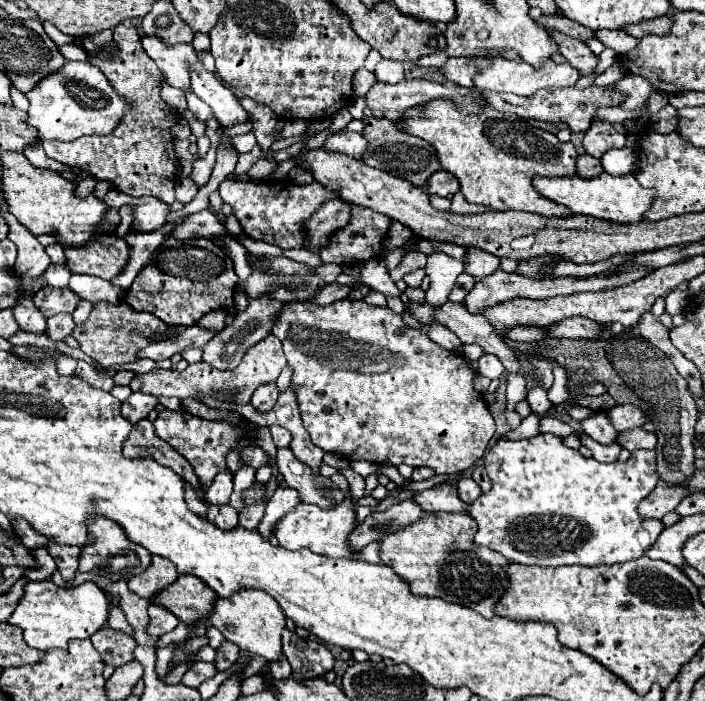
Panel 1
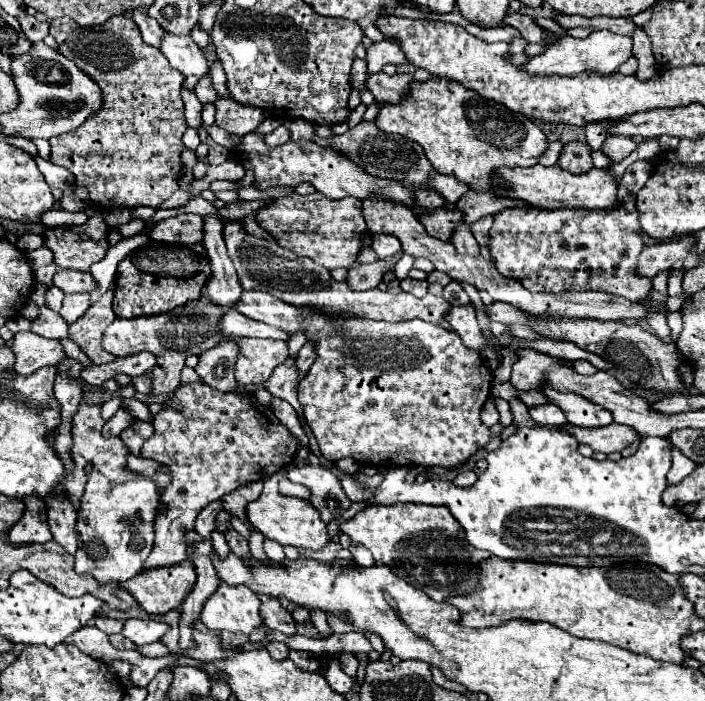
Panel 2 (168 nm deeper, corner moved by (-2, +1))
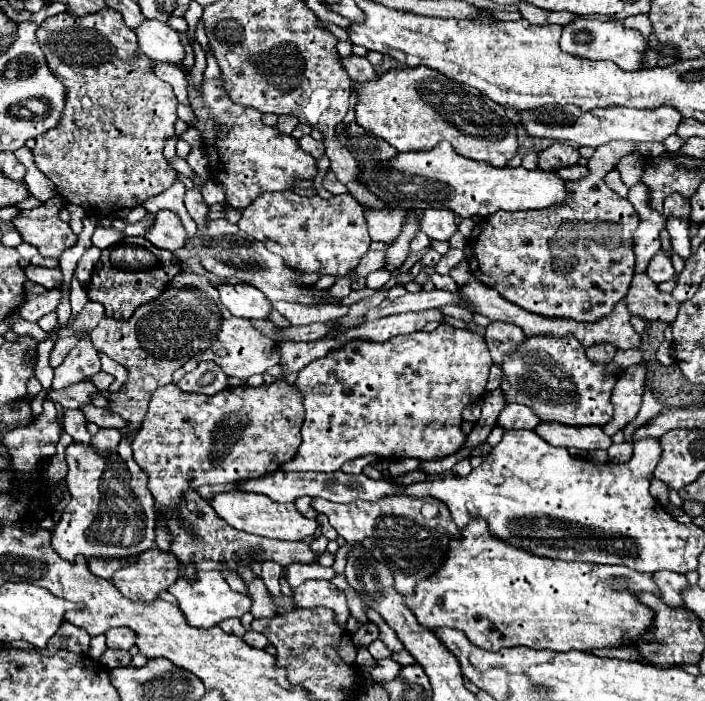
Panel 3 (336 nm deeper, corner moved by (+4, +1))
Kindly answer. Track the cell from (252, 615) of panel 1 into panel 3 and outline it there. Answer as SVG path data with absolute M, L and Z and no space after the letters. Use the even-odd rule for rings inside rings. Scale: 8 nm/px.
M199 572L197 582L193 586L189 586L183 574L179 574L179 580L169 588L169 592L179 600L181 612L185 614L187 622L195 628L213 628L225 618L241 618L245 612L249 612L253 604L247 594L231 590L221 572Z

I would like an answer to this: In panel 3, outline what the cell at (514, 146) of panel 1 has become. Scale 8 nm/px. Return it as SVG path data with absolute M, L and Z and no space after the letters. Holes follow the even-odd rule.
M425 66L389 70L387 74L379 76L377 82L355 84L355 90L359 94L359 102L355 106L357 124L369 134L387 140L399 152L433 150L439 142L447 140L457 150L457 154L473 160L487 160L493 162L493 166L507 166L517 154L517 128L511 120L507 120L507 110L501 104L495 104L491 98L479 94L477 88L457 84L437 70L429 70Z

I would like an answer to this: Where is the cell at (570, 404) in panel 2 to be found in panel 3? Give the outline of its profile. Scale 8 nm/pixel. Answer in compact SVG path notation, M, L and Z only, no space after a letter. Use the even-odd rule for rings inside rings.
M525 338L517 352L501 364L505 376L501 390L509 402L529 406L541 420L555 420L569 426L605 426L613 416L611 390L617 376L605 376L605 366L595 366L587 360L585 348L573 338Z

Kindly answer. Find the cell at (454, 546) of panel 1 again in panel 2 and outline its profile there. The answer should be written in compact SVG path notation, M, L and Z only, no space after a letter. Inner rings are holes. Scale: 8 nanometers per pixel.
M367 506L351 520L341 522L339 530L347 534L353 544L371 550L375 564L391 566L395 576L415 588L421 588L435 602L443 602L453 594L473 592L479 586L479 566L469 562L463 528L455 522L447 506Z

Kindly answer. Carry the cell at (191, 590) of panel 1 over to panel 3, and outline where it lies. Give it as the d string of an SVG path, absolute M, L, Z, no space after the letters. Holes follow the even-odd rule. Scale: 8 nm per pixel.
M157 548L147 550L145 554L139 554L137 558L131 558L129 562L125 562L125 560L105 560L105 558L91 558L89 560L89 570L95 576L105 578L113 586L117 586L117 590L133 602L153 602L153 600L157 600L161 592L165 592L171 584L177 582L181 568L183 568L183 564L171 552L165 554Z

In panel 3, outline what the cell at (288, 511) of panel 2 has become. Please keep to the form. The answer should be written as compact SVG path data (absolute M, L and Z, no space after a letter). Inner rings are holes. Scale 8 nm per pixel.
M241 490L219 492L213 498L213 508L233 528L243 530L243 532L251 532L251 534L259 534L259 536L267 536L267 538L275 538L275 540L299 542L299 540L305 540L305 538L313 536L315 530L317 530L317 522L311 520L311 518L305 518L303 514L299 514L293 502L277 504L265 494L241 492Z

